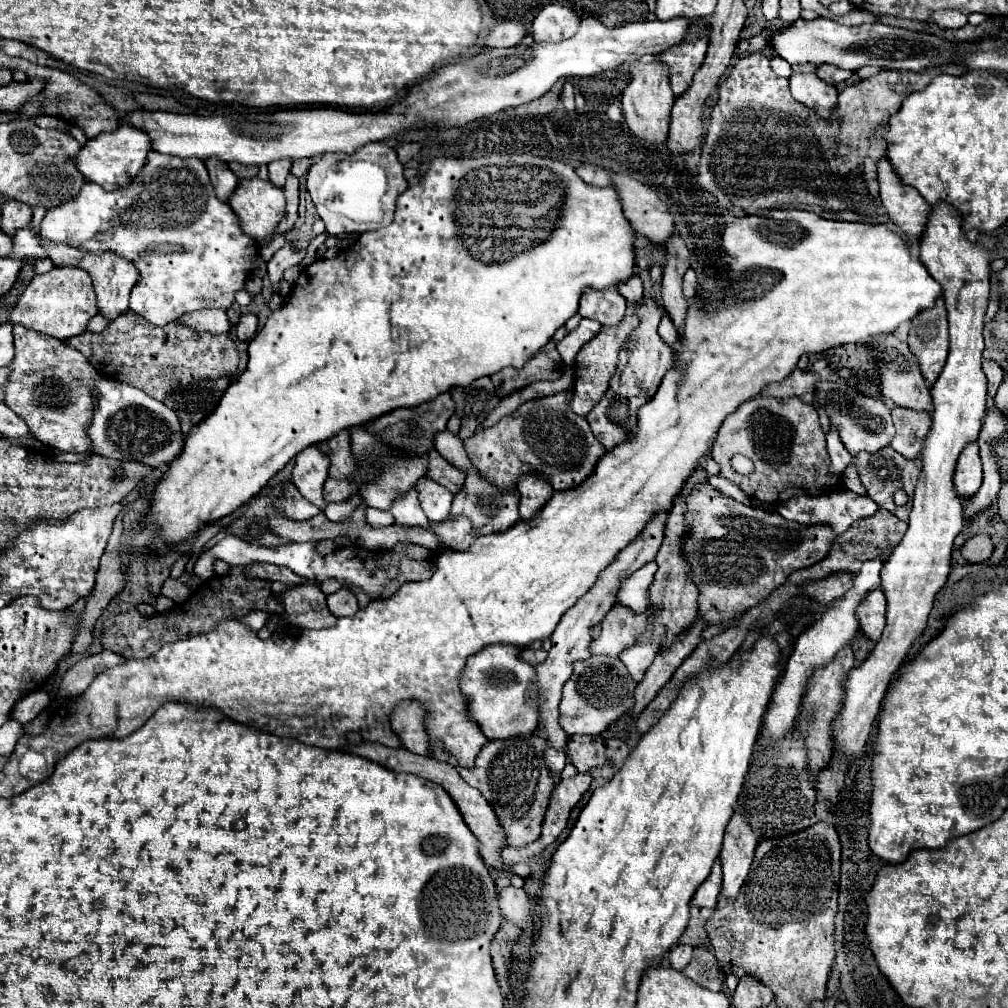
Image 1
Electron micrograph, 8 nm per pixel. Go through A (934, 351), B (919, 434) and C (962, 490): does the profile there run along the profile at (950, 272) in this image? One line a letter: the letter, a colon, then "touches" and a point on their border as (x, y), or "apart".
A: touches (949, 340)
B: touches (926, 435)
C: touches (954, 471)

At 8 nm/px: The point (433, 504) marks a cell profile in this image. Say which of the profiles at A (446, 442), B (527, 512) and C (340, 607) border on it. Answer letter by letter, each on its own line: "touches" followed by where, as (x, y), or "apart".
A: apart
B: apart
C: apart

